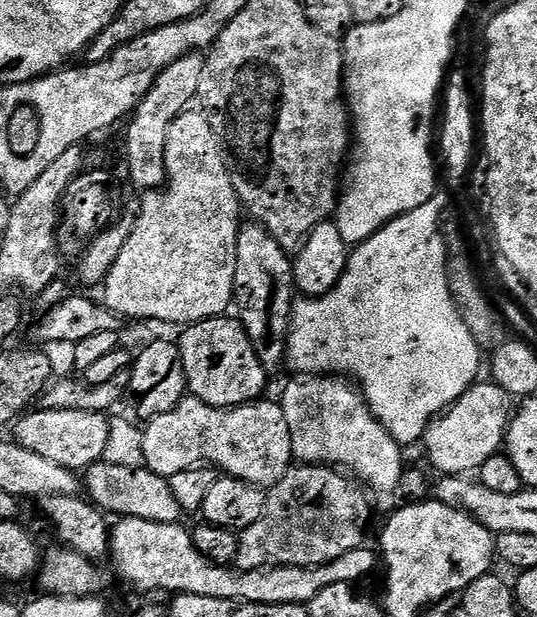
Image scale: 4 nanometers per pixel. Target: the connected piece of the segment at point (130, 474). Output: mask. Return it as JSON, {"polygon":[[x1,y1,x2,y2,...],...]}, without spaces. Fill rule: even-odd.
{"polygon":[[117,461,106,462,91,463,84,472,85,494,99,511,114,514,114,517,156,523,177,523,183,518,182,506,177,503,167,476,147,471,145,466,124,467]]}

